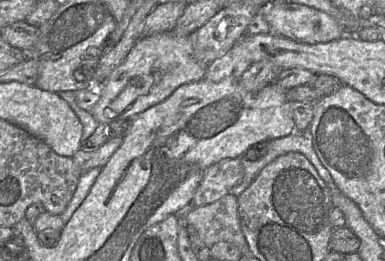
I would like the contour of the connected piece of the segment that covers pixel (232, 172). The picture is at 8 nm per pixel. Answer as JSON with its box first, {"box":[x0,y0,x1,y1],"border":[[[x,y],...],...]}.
{"box":[191,158,244,207],"border":[[[239,158],[224,159],[209,166],[203,174],[191,204],[200,207],[211,204],[229,194],[244,176],[244,168]]]}

